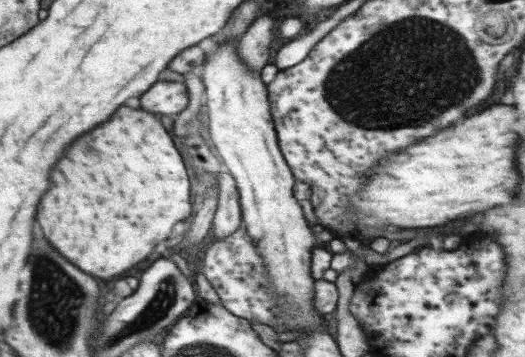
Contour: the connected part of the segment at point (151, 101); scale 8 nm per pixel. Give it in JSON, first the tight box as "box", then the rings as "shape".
{"box":[140,81,189,115],"shape":[[[158,81],[146,95],[140,97],[140,107],[146,111],[175,115],[185,109],[189,103],[189,94],[184,82]]]}

